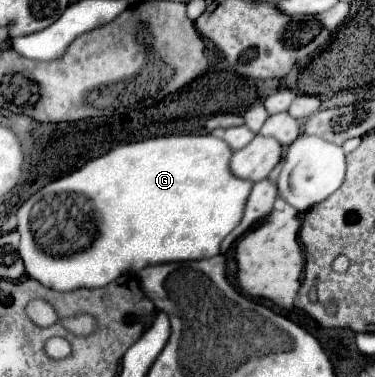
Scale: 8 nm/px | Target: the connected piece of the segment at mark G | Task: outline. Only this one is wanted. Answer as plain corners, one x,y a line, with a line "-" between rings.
171,135
117,145
109,153
87,161
81,169
55,179
33,193
17,209
21,235
19,255
27,275
53,291
105,287
123,273
137,273
149,265
199,261
219,255
219,245
243,217
251,181
237,181
227,169
231,149
213,135

